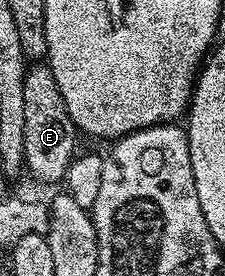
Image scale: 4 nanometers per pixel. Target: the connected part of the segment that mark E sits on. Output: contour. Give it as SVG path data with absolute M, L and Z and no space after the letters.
M38 61L27 66L24 77L24 167L34 179L42 183L54 183L65 180L68 165L74 159L74 135L76 128L72 117L68 117L68 105L64 105L64 96L52 69L45 62Z

